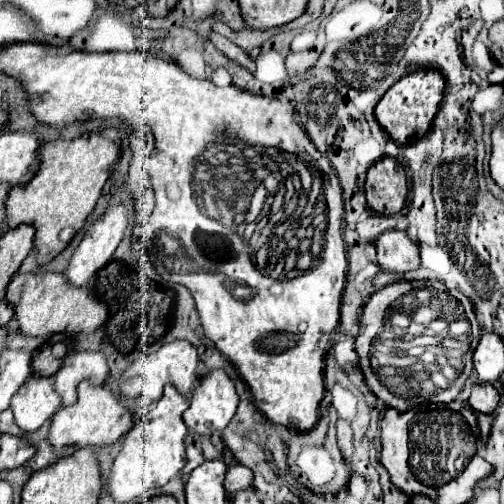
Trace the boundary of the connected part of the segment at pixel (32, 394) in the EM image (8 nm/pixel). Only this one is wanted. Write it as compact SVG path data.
M32 375L12 397L16 425L22 431L36 431L62 407L60 395L54 391L54 377Z

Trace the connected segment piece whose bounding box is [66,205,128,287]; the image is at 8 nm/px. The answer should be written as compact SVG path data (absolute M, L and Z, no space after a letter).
M114 205L86 229L66 269L66 277L70 285L74 287L84 285L112 259L112 253L122 241L126 225L128 225L126 207Z

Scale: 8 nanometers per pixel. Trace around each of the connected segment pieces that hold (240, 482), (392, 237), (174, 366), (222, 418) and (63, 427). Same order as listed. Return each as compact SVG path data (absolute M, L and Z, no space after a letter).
M230 465L228 471L226 471L226 477L224 477L224 489L228 493L236 493L236 491L242 491L242 489L248 489L252 487L252 471L244 465Z
M386 231L376 239L376 263L382 271L406 273L420 265L418 245L406 235L406 231Z
M180 339L180 341L166 343L166 345L162 345L158 351L138 357L138 359L122 373L122 377L118 379L118 391L120 391L120 395L126 397L126 399L134 399L134 397L138 397L138 395L142 393L142 395L146 395L148 399L156 401L156 399L160 399L164 385L166 385L166 383L172 383L172 385L180 391L180 395L188 397L188 395L192 393L194 385L198 383L198 373L196 373L196 371L198 371L198 363L200 363L198 351L196 351L196 347L192 347L188 341Z
M214 369L206 377L202 377L198 387L194 389L190 407L188 407L188 411L184 411L184 423L186 423L188 431L210 437L214 431L222 431L230 423L236 409L238 409L238 395L236 395L232 379L226 375L224 369Z
M82 381L78 385L78 401L74 405L62 407L54 417L48 433L48 441L52 449L62 449L68 445L74 447L106 447L116 443L122 435L126 435L132 427L134 419L132 413L122 407L120 399L108 389L108 385L94 387L88 381Z

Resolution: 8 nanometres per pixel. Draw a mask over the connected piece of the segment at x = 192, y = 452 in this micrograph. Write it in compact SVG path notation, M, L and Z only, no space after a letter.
M194 443L192 445L188 445L186 447L186 465L184 465L184 469L182 469L182 473L192 473L200 463L204 461L204 455L202 455L202 451L200 449L196 449L194 447Z

